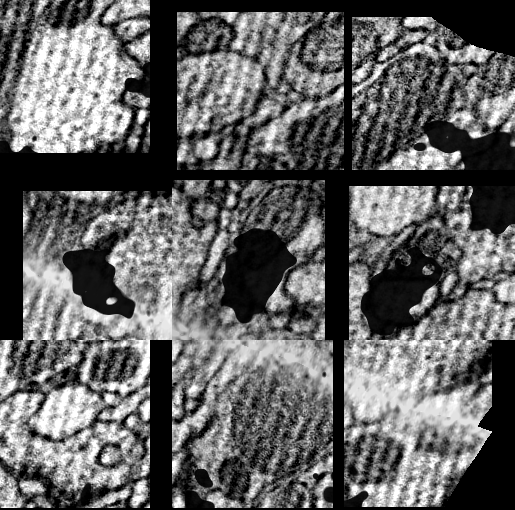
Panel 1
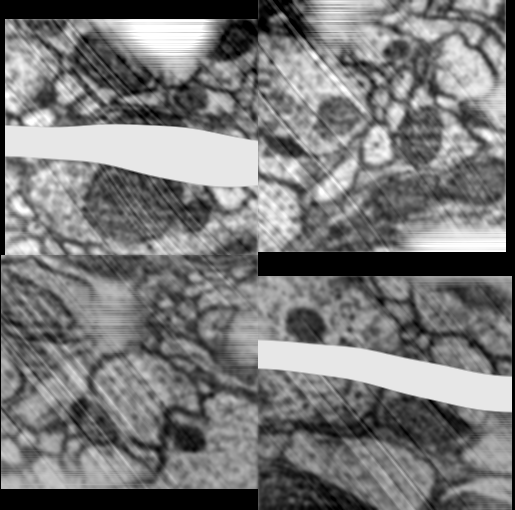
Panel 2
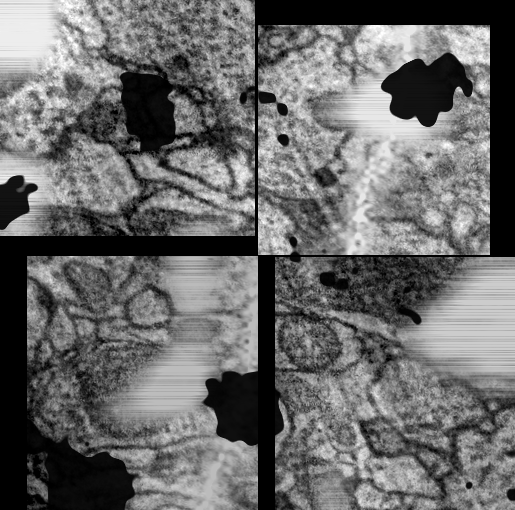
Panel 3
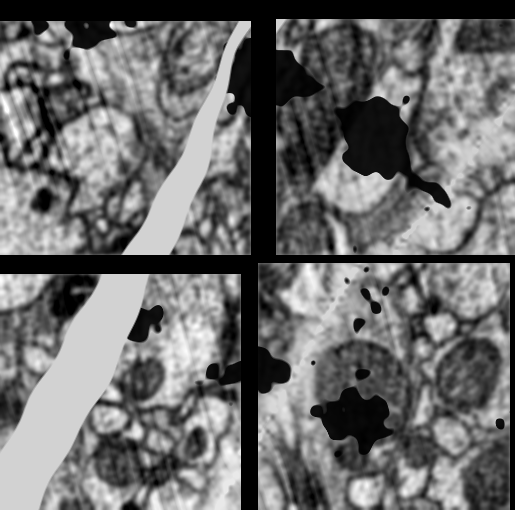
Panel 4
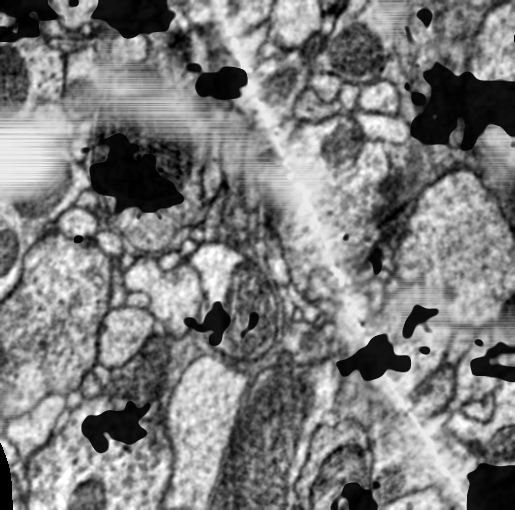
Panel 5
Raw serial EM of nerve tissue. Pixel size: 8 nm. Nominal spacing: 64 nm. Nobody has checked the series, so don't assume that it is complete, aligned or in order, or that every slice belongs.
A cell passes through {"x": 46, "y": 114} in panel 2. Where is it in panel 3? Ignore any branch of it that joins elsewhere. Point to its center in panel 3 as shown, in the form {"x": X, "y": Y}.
{"x": 45, "y": 353}

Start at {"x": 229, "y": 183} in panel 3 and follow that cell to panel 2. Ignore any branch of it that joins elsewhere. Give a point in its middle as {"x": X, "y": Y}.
{"x": 494, "y": 452}

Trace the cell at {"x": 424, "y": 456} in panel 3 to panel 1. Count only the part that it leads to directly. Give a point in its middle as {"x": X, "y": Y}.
{"x": 126, "y": 30}

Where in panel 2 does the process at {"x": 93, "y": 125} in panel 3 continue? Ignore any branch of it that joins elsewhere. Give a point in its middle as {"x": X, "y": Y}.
{"x": 406, "y": 408}

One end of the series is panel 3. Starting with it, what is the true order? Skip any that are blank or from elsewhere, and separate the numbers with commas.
3, 1, 5, 4, 2

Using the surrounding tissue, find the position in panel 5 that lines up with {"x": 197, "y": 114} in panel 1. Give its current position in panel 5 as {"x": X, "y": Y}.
{"x": 388, "y": 328}

